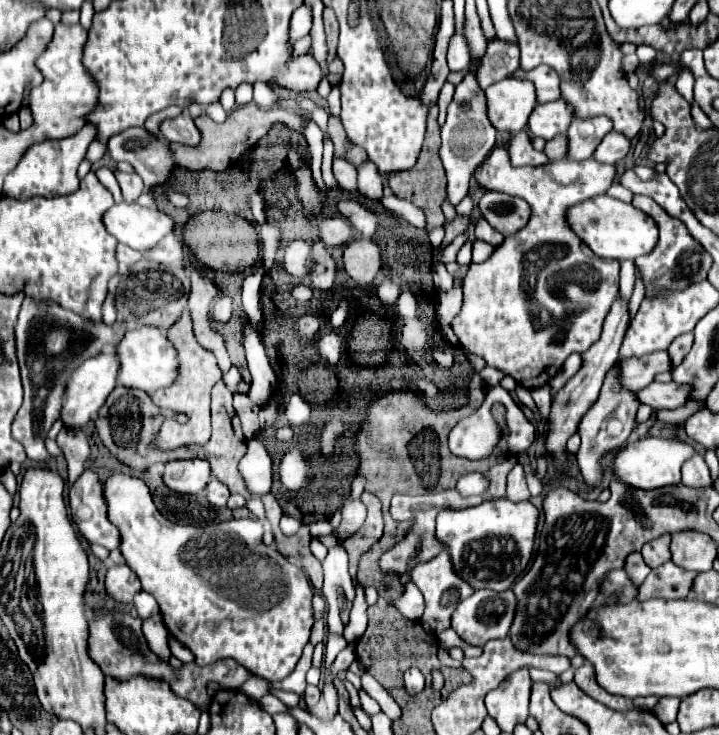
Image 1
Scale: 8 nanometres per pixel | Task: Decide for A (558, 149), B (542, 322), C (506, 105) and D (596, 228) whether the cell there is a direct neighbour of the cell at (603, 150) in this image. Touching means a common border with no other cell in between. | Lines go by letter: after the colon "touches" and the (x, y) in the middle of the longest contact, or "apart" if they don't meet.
A: apart
B: touches (602, 162)
C: apart
D: apart

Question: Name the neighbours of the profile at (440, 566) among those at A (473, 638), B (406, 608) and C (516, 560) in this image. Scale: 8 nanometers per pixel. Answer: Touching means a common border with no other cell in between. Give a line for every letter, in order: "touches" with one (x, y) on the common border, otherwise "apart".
A: touches (456, 607)
B: touches (422, 597)
C: touches (456, 573)

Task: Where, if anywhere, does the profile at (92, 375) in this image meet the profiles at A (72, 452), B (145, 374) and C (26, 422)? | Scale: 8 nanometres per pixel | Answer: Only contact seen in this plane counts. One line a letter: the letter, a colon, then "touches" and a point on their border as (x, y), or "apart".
A: touches (73, 428)
B: touches (118, 365)
C: touches (74, 370)

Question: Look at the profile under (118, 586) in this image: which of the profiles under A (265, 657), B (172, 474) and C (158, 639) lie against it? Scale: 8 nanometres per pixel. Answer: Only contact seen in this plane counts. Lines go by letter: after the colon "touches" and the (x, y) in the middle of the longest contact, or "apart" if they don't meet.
A: touches (135, 574)
B: apart
C: apart

